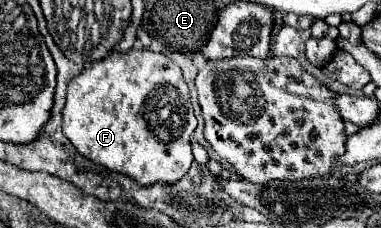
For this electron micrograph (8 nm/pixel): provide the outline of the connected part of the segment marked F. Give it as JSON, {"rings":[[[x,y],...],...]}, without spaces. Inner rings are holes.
{"rings":[[[131,49],[127,53],[111,51],[105,59],[83,69],[83,73],[73,77],[73,81],[67,85],[63,109],[65,137],[83,157],[107,167],[109,171],[129,175],[141,185],[151,185],[157,181],[175,183],[189,171],[193,163],[189,137],[195,127],[197,119],[193,115],[189,87],[181,69],[167,55],[151,49]]]}

